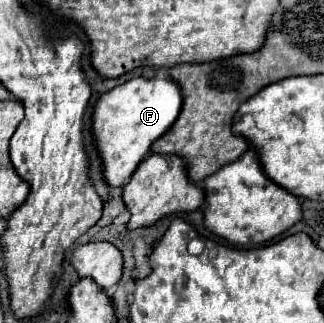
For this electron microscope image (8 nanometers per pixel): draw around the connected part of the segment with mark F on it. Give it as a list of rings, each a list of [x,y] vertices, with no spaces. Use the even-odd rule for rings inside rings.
[[[135,77],[113,87],[99,97],[93,111],[95,143],[103,159],[105,179],[109,185],[125,185],[139,163],[149,155],[151,145],[175,123],[181,111],[181,87],[173,77]]]

